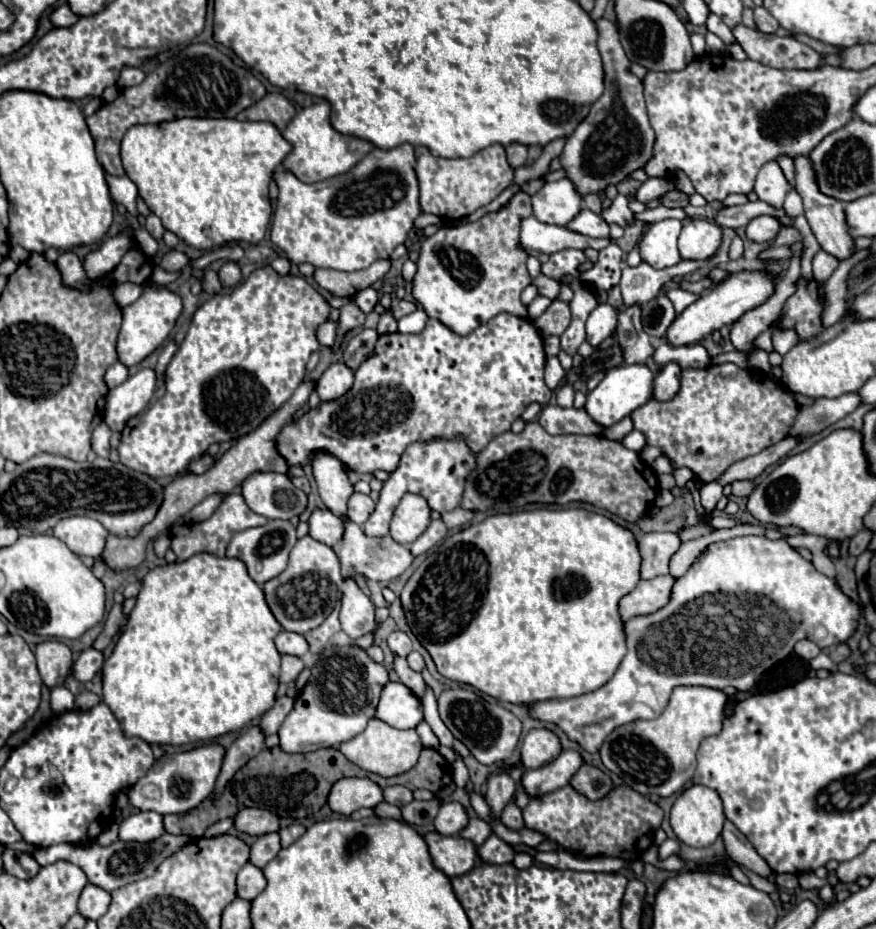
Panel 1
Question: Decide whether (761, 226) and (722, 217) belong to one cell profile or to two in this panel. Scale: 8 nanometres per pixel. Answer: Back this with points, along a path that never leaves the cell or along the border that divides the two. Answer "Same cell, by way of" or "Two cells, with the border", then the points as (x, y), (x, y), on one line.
Two cells, with the border (745, 228), (752, 219), (762, 215), (775, 217), (781, 226)

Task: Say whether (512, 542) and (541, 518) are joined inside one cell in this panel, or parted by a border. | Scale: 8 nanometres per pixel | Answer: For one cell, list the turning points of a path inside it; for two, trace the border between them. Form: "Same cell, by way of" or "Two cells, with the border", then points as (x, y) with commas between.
Same cell, by way of (516, 519)

